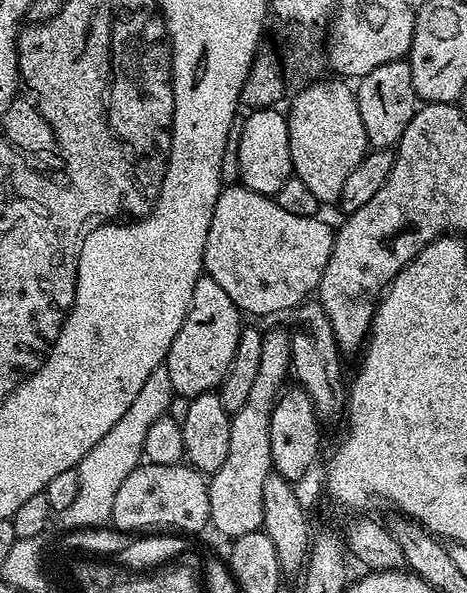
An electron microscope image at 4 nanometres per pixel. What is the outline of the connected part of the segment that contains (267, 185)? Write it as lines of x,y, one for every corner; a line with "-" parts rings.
267,107
247,112
246,122
236,133
240,143
238,158
238,181
254,192
273,198
293,174
292,155
288,147
288,123
286,113
278,107

